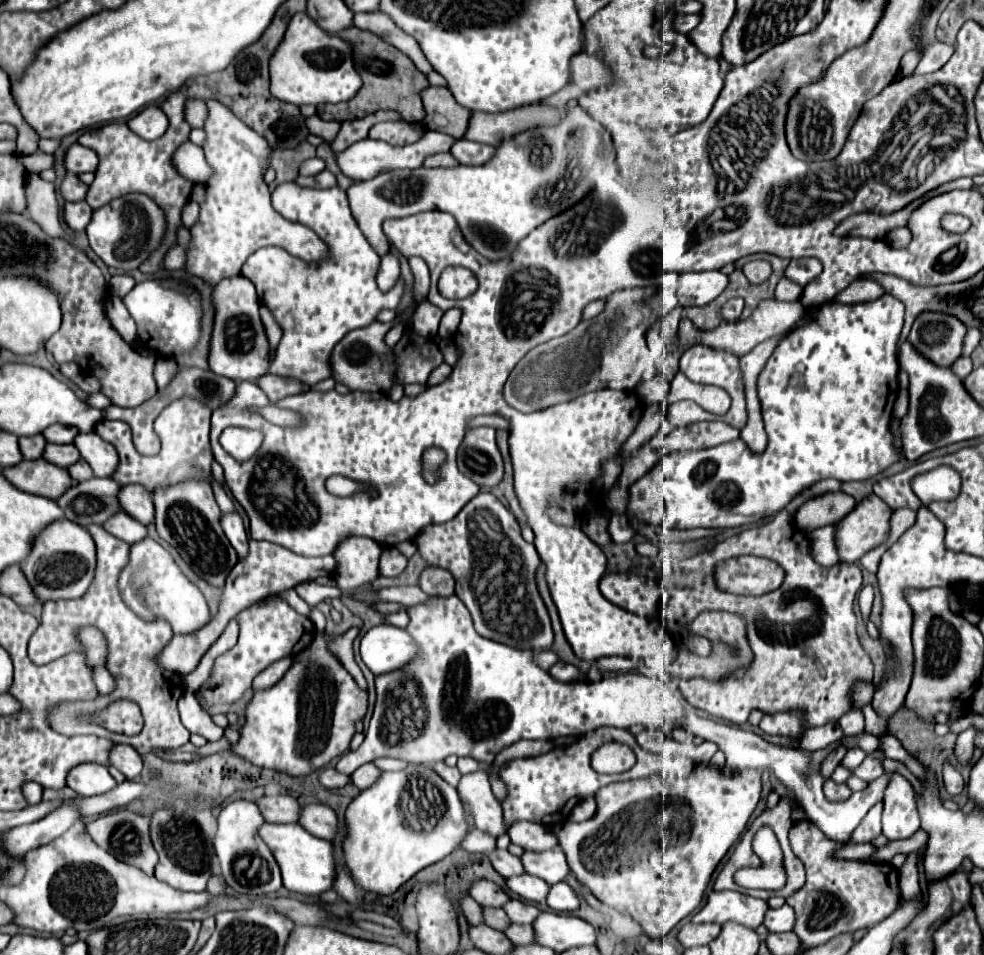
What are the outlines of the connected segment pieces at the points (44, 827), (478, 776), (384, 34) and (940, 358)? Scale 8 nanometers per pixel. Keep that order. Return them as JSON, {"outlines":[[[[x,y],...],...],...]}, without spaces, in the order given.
{"outlines":[[[[57,808],[57,812],[49,812],[49,816],[33,824],[23,824],[5,832],[3,848],[11,856],[25,856],[29,850],[49,844],[61,836],[77,818],[81,818],[81,812],[77,812],[77,808]]],[[[483,770],[461,776],[457,784],[459,798],[469,804],[475,820],[475,828],[489,832],[493,836],[505,834],[503,818],[501,818],[501,804],[491,792],[491,784]]],[[[383,12],[355,14],[353,16],[353,26],[361,28],[361,30],[373,32],[373,34],[381,36],[381,40],[385,40],[387,44],[393,44],[397,50],[405,52],[405,56],[409,56],[413,60],[413,64],[417,66],[419,72],[427,74],[427,72],[433,70],[431,64],[427,62],[427,58],[423,56],[419,44],[409,34],[405,34],[403,30],[399,30],[387,14],[383,14]]],[[[923,312],[915,320],[907,340],[933,364],[951,366],[961,356],[965,332],[965,324],[949,314]]]]}

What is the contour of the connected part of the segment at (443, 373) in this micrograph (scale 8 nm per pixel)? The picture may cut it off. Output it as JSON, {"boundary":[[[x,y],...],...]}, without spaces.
{"boundary":[[[441,364],[439,368],[435,368],[435,370],[431,372],[431,376],[429,376],[429,380],[427,380],[427,386],[435,386],[435,384],[443,382],[443,380],[449,376],[449,372],[451,372],[451,366],[449,366],[449,364]]]}

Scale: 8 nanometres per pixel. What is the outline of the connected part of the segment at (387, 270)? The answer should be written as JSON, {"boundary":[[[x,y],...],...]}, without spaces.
{"boundary":[[[387,254],[381,260],[381,268],[379,268],[379,274],[377,274],[377,284],[379,284],[381,292],[387,292],[389,288],[393,288],[397,278],[399,278],[399,262],[393,254]]]}

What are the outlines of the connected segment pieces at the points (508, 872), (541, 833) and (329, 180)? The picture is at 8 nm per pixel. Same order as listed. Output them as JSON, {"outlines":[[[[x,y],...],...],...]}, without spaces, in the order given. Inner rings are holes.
{"outlines":[[[[495,848],[495,850],[489,854],[489,860],[491,860],[493,868],[495,868],[503,878],[511,878],[511,876],[517,876],[517,874],[525,872],[523,866],[521,866],[521,860],[519,860],[517,856],[509,854],[509,850],[499,850],[499,848]]],[[[517,822],[509,828],[509,838],[513,844],[519,844],[525,850],[551,850],[555,846],[555,836],[551,836],[549,830],[545,830],[543,824],[533,822]]],[[[323,170],[317,176],[307,176],[305,178],[305,186],[313,186],[313,188],[331,188],[335,184],[337,184],[337,180],[329,170]]]]}

